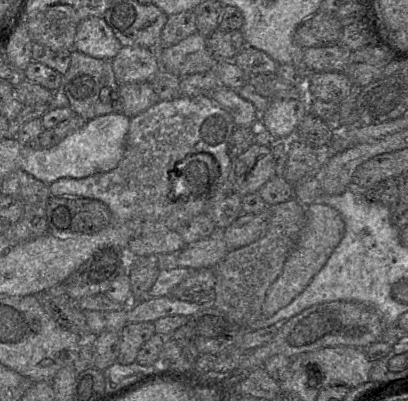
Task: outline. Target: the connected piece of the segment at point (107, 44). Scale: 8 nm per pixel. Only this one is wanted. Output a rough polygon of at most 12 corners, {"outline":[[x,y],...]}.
{"outline":[[102,17],[77,26],[73,50],[112,60],[122,47]]}

